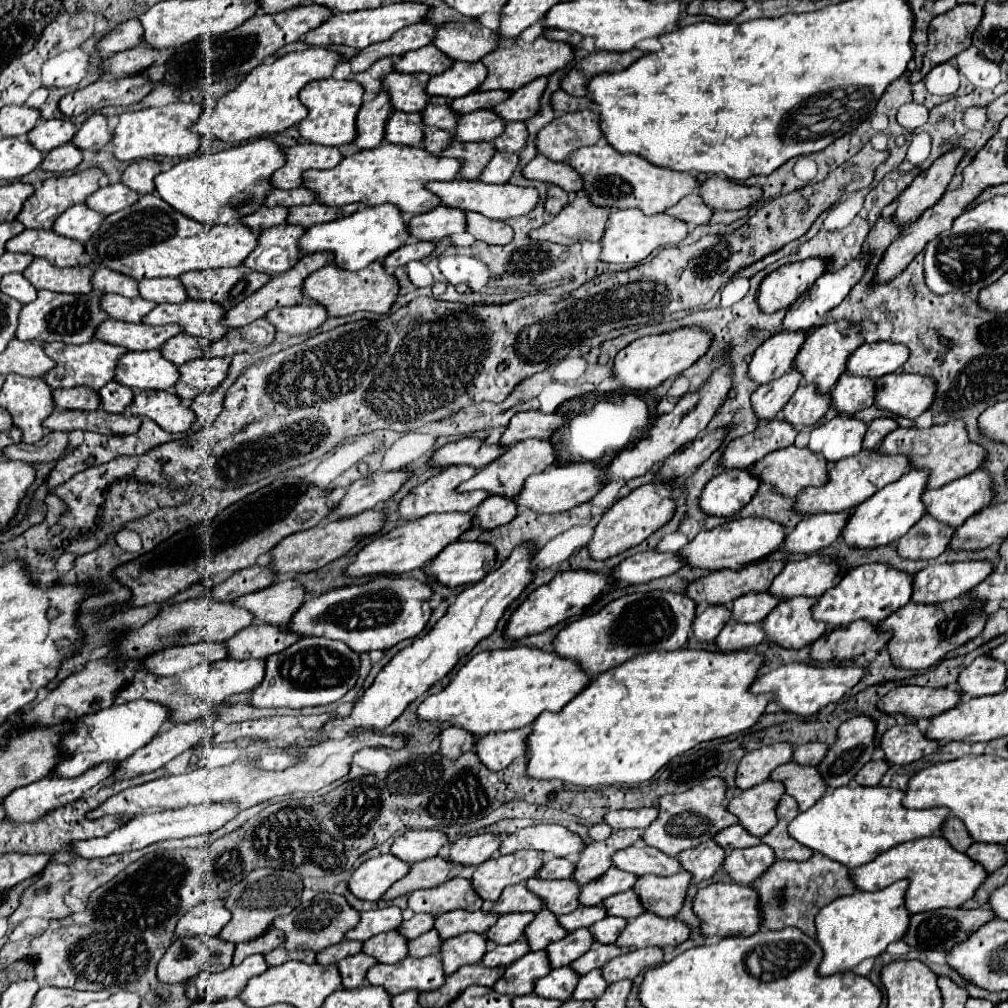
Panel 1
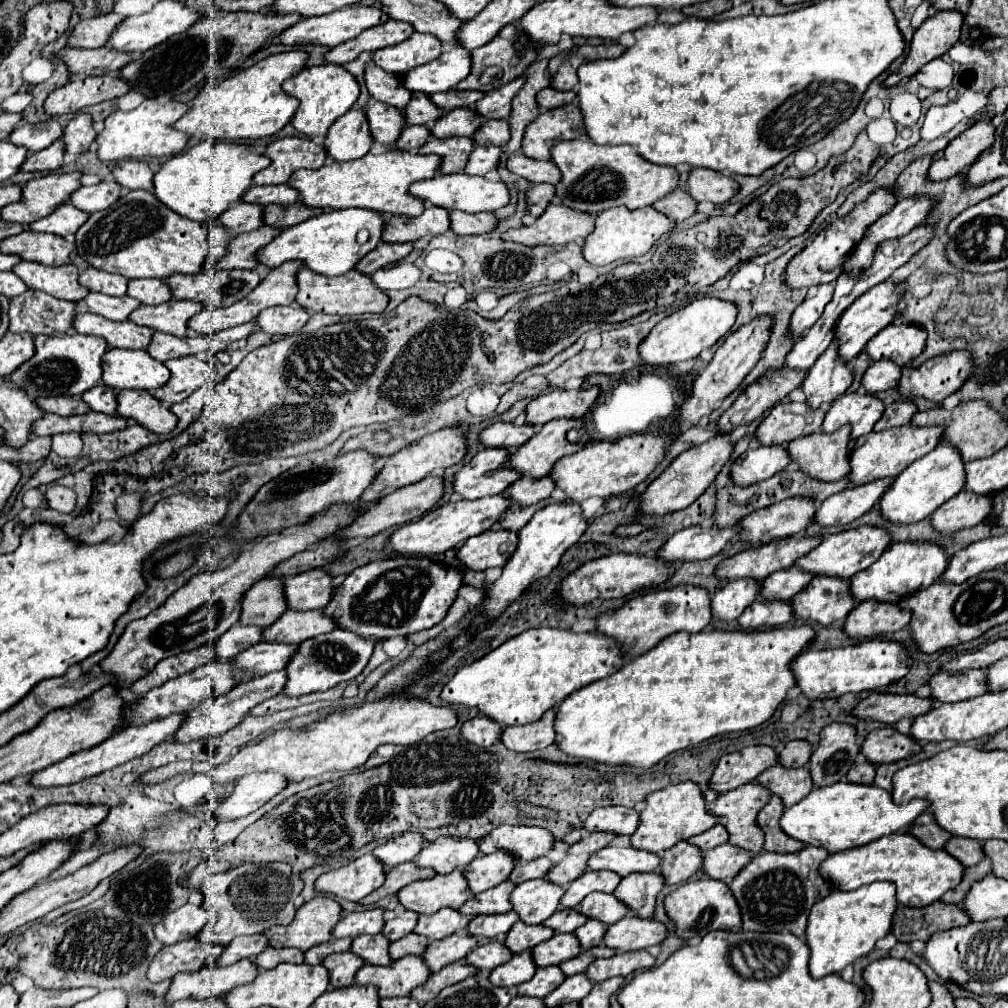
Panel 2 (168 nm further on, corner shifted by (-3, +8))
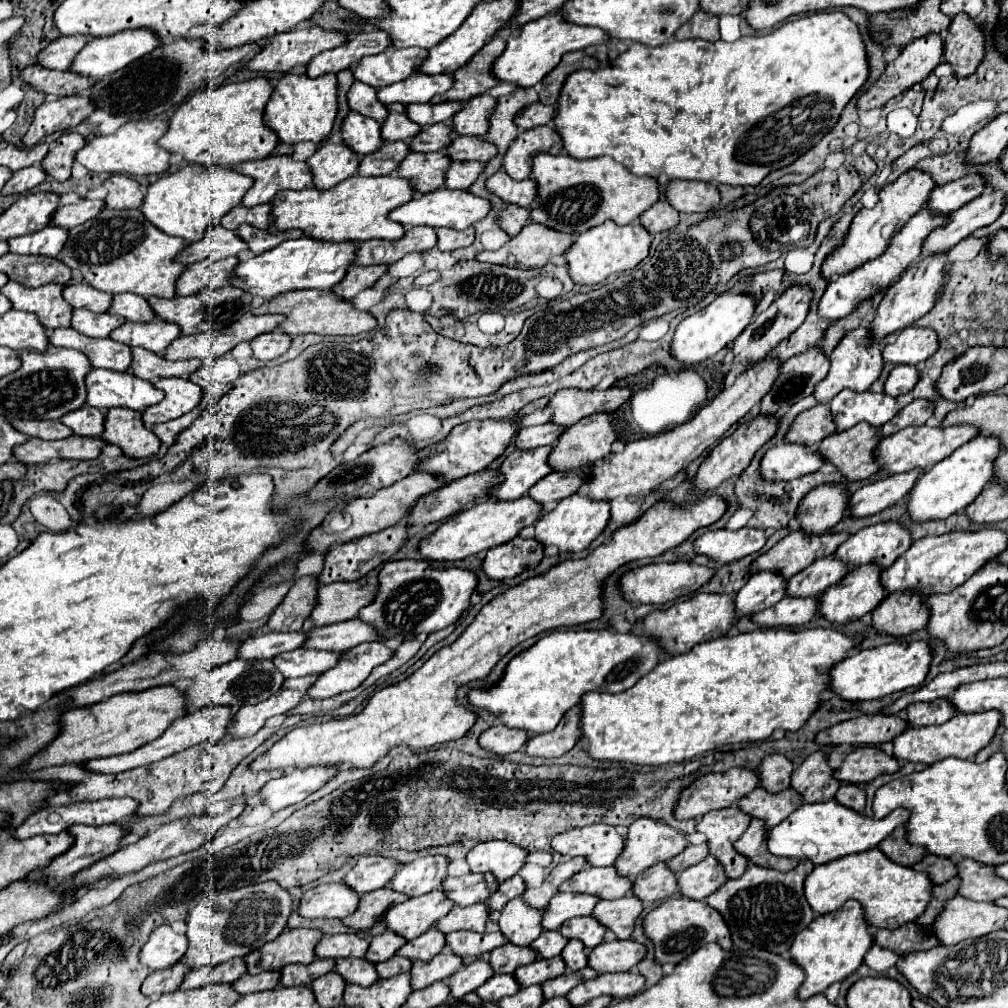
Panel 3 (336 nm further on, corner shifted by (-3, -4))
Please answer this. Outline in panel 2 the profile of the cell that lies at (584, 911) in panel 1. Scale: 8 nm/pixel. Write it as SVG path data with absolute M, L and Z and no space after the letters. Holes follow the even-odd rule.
M562 908L556 914L552 914L544 926L550 926L554 932L574 932L576 928L580 928L584 922L588 920L588 916L584 918L582 912L574 910L574 908Z

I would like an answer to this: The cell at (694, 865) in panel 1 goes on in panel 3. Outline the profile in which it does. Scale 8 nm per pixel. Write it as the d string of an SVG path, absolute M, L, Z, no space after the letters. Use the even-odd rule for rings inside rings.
M656 864L656 866L640 872L640 876L634 878L632 894L640 902L664 900L664 898L676 894L676 874L668 872L668 868L664 868L664 864Z

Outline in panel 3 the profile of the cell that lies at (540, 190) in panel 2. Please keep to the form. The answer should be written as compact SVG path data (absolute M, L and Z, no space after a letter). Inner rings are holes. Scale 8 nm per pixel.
M508 204L498 214L498 226L510 238L516 236L526 224L528 224L528 208L514 208L514 204Z

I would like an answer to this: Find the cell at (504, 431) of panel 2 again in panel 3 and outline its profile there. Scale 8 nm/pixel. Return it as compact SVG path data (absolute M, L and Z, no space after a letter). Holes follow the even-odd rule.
M552 422L540 424L540 426L522 428L522 430L516 434L516 446L518 446L520 450L530 450L530 448L554 444L564 430L566 430L564 426L558 426L558 424L552 424Z

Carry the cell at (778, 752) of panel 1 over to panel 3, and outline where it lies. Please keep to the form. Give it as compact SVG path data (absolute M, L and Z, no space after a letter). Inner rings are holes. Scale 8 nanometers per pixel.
M732 768L732 770L724 772L724 774L716 774L716 772L704 774L700 778L696 778L688 788L684 788L680 792L680 798L678 798L676 806L674 806L674 816L678 820L690 820L690 818L704 816L710 810L722 810L722 808L734 806L742 796L752 792L756 786L758 786L756 772L746 770L746 768Z

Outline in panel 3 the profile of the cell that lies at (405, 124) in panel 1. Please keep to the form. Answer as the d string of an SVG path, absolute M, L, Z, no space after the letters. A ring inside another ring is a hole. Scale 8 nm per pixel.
M350 112L344 118L340 130L342 130L342 142L360 156L374 152L376 148L380 148L380 144L384 144L380 140L380 124L376 120L360 116L358 112Z

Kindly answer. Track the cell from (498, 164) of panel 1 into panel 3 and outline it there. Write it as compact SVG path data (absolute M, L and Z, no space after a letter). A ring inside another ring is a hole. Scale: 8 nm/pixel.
M450 162L444 172L444 186L452 190L468 190L470 184L478 178L482 164L472 162Z

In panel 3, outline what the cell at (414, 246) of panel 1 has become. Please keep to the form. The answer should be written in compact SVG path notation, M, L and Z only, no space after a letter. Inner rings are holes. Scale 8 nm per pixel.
M350 266L344 280L338 282L332 292L342 298L342 300L352 300L358 292L370 288L384 272L388 266Z

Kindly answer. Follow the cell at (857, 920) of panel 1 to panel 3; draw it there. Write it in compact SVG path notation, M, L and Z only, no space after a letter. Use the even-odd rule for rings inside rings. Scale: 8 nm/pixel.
M848 900L842 908L838 908L828 916L814 918L808 928L804 928L800 934L794 936L788 948L790 960L798 964L806 974L802 986L798 988L798 998L806 1000L810 996L822 994L830 984L844 980L862 964L862 958L870 946L872 946L872 936L862 916L862 908L856 900Z

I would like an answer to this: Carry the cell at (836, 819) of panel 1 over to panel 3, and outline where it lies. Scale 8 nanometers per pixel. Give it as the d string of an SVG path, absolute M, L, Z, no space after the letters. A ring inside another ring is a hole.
M836 800L820 802L820 804L802 804L784 822L768 830L766 844L774 856L786 856L786 858L796 858L796 860L808 858L812 864L818 866L818 864L826 864L836 858L848 856L848 854L876 848L880 840L892 834L896 826L906 824L906 820L908 820L908 812L904 808L898 808L886 818L876 820L876 818L866 818L858 812L852 812L850 808L836 804Z

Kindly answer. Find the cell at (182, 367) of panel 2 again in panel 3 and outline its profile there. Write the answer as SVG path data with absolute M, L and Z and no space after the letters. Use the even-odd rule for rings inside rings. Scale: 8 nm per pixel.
M160 378L154 382L154 388L164 392L164 400L142 412L142 422L148 428L190 412L202 398L200 386L182 378Z

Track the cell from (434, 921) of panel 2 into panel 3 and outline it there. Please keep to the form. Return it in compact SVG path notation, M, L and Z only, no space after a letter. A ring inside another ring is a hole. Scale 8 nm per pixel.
M434 928L426 930L422 936L406 942L396 954L398 956L404 956L408 960L422 960L422 962L428 962L432 960L440 950L444 948L444 934L442 932L436 932Z

